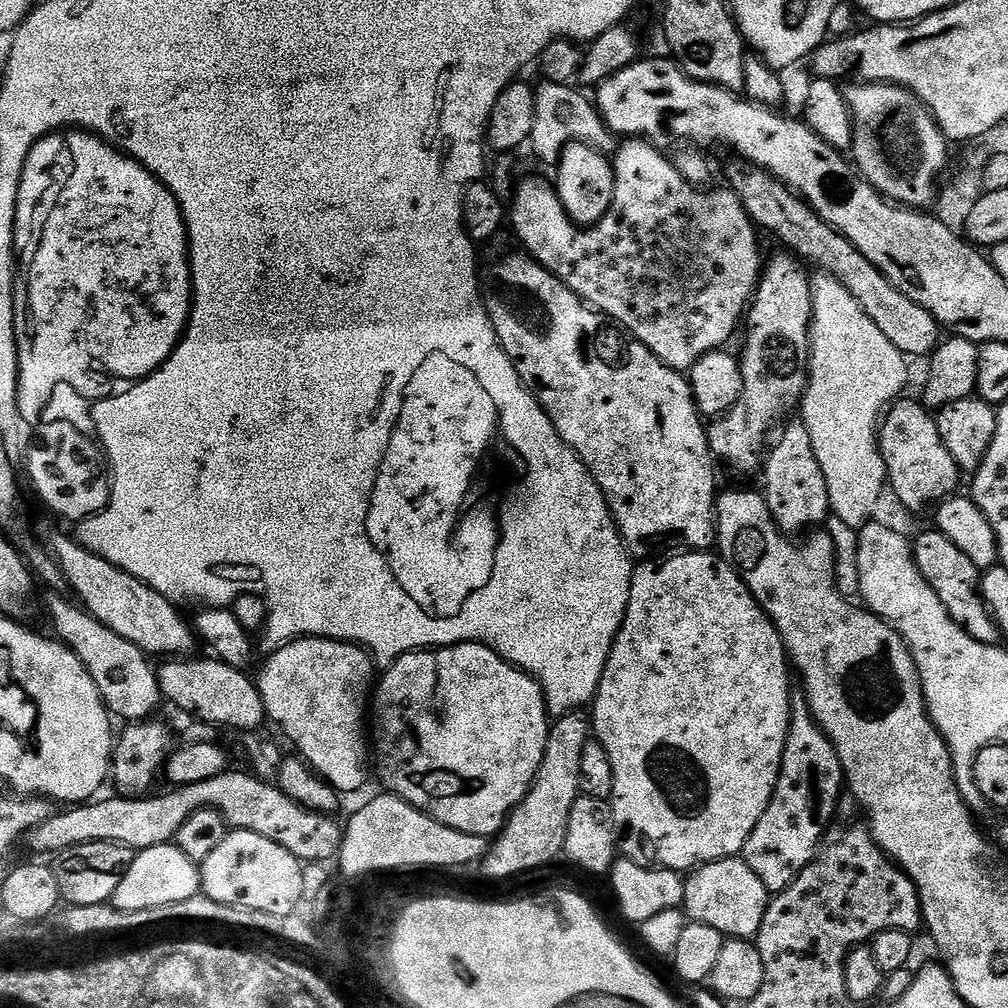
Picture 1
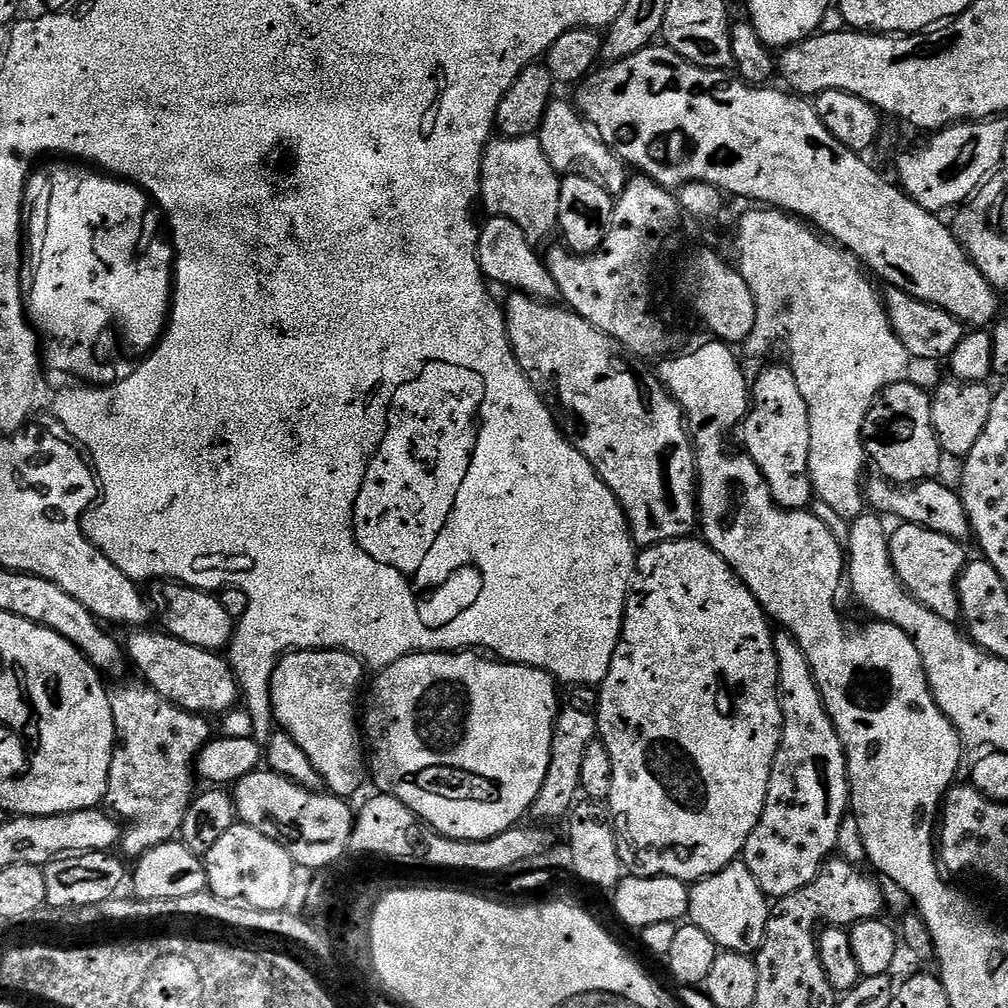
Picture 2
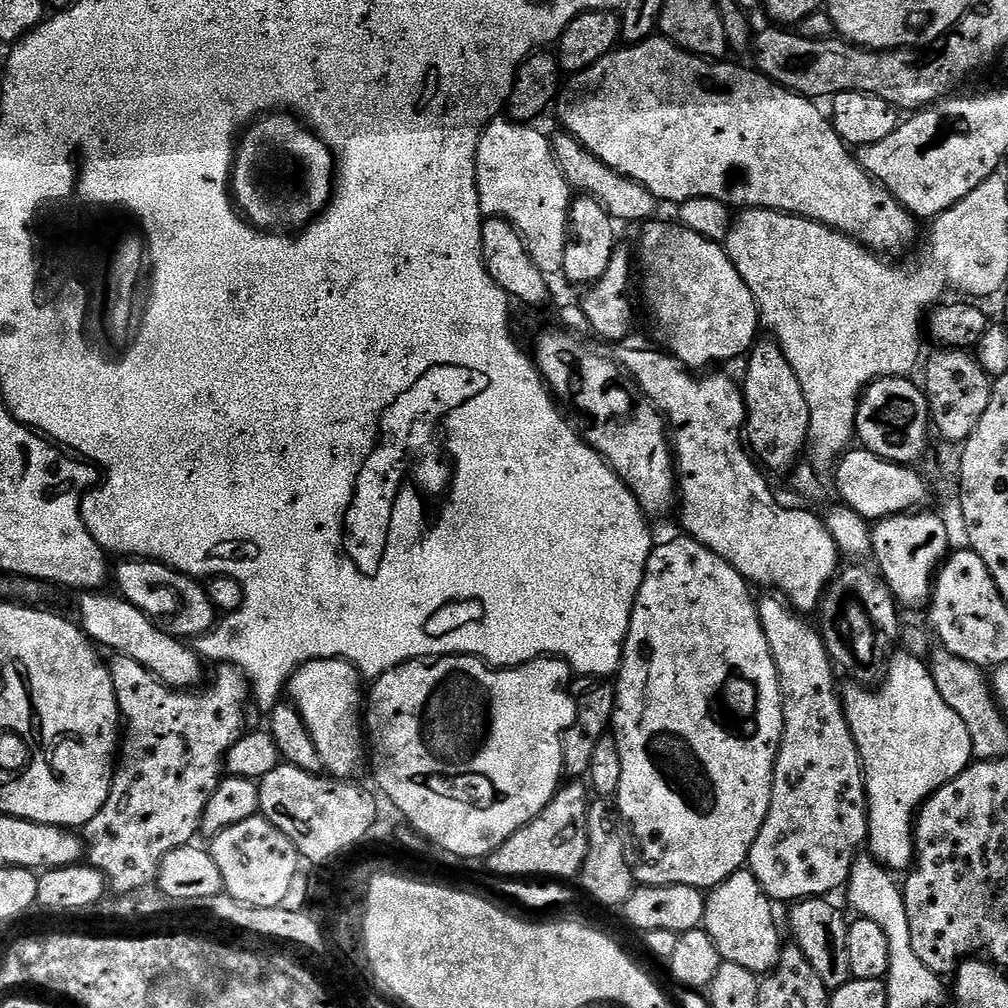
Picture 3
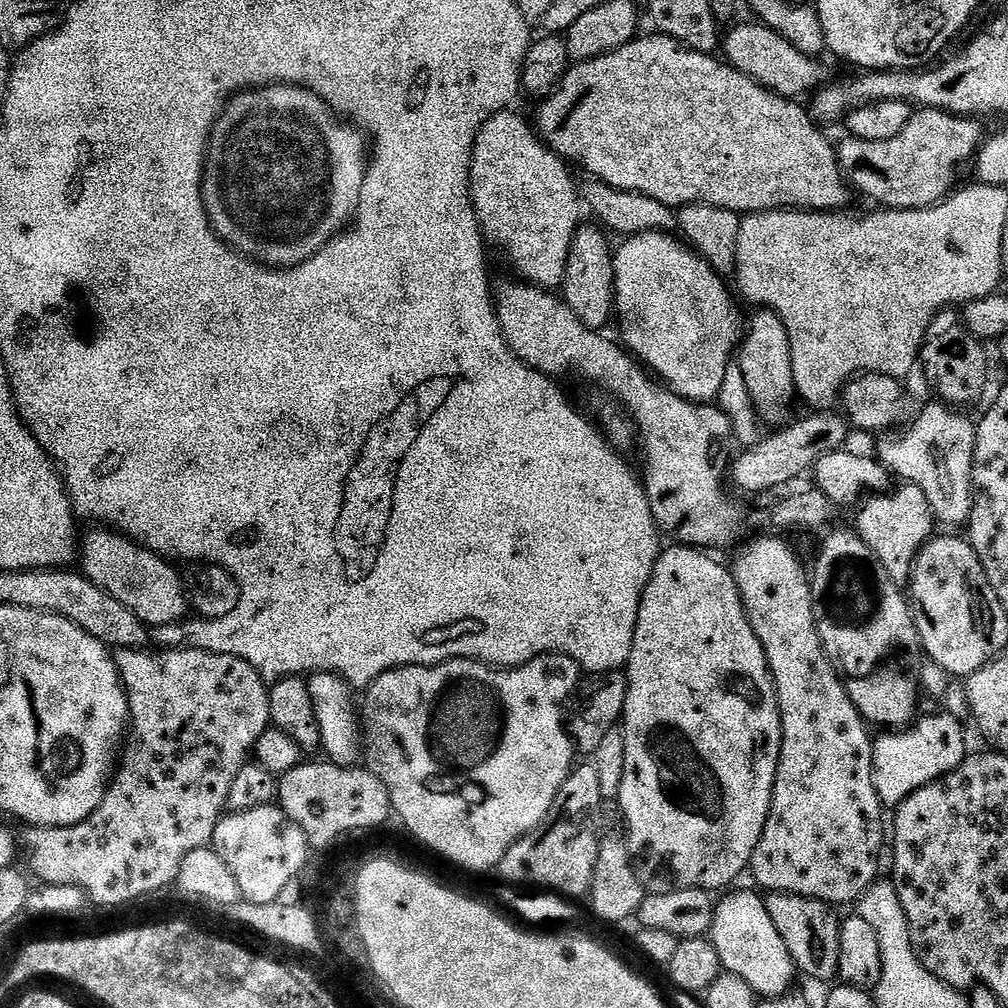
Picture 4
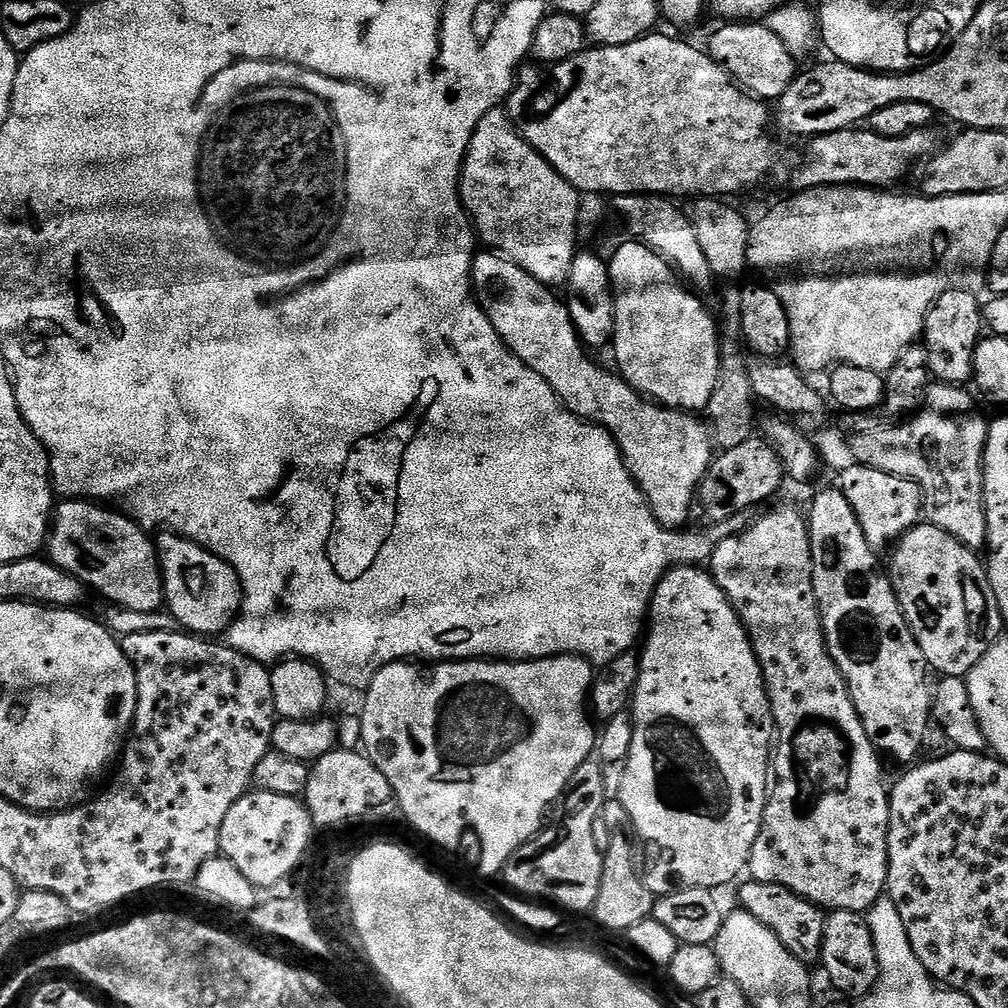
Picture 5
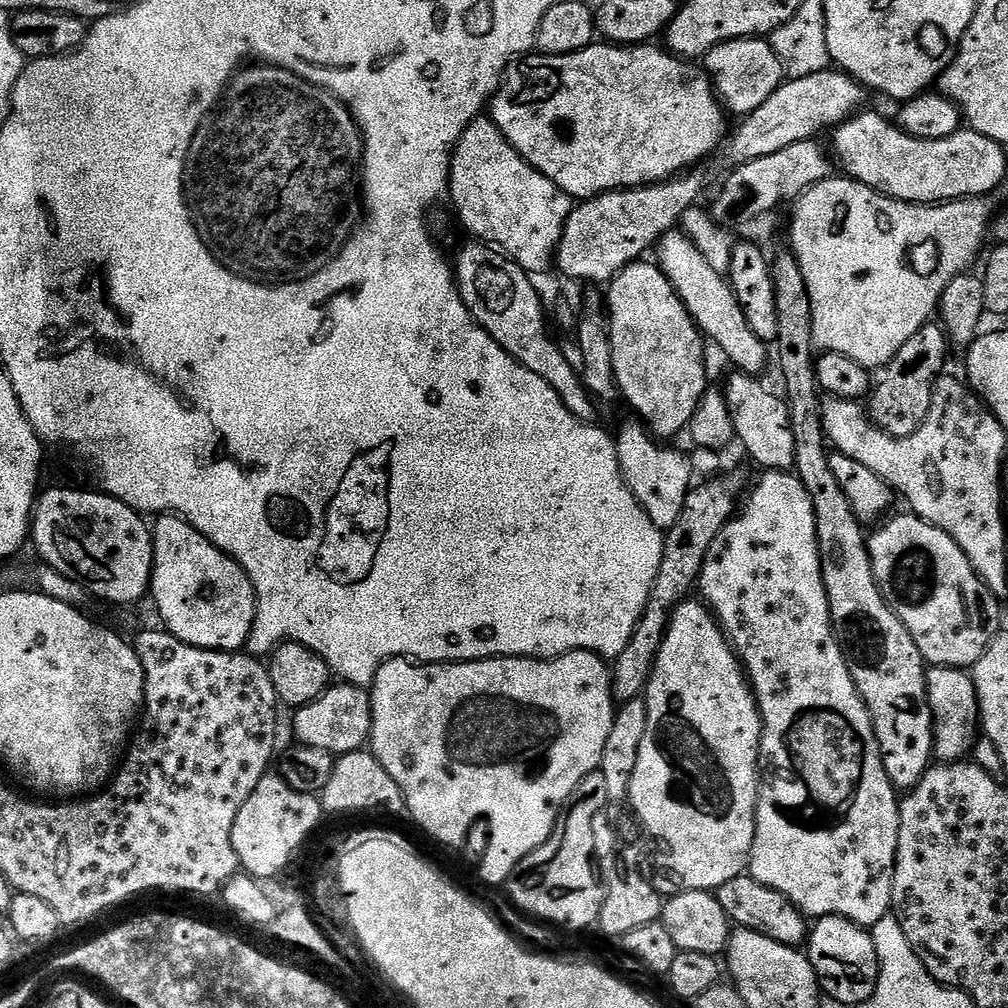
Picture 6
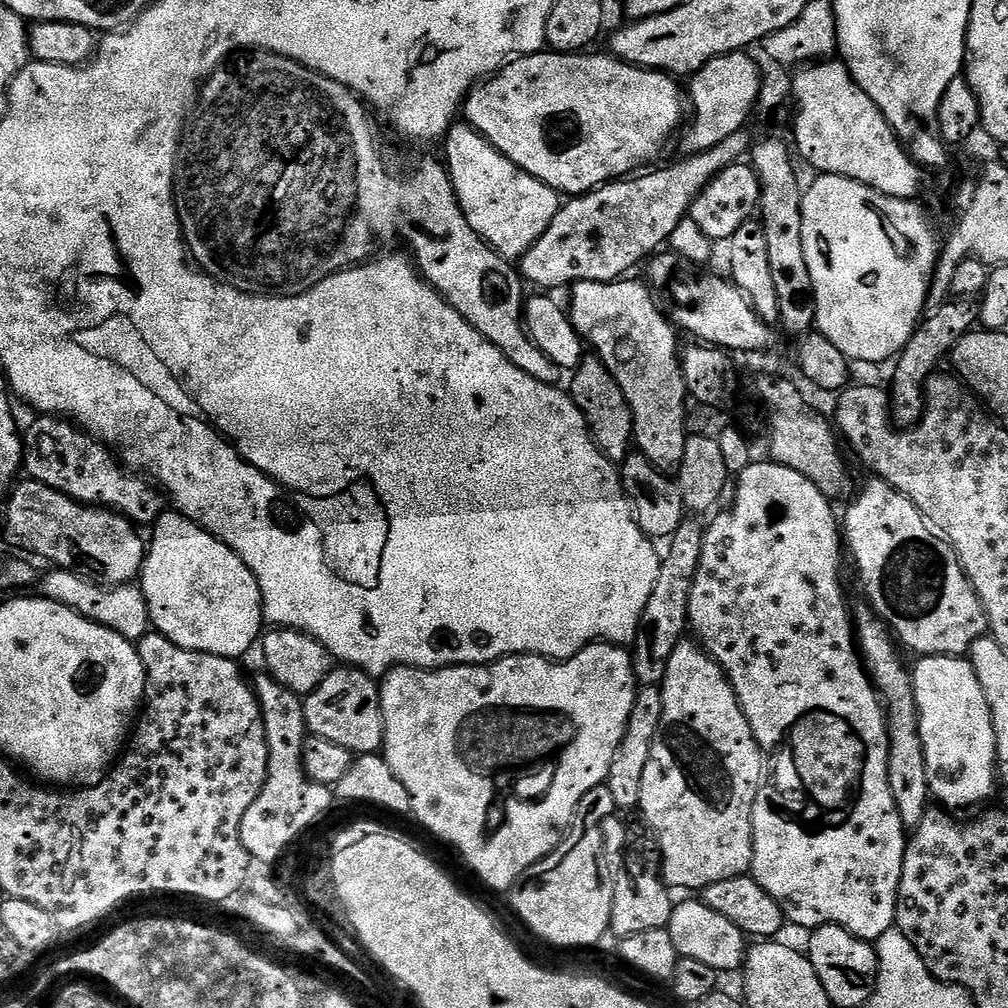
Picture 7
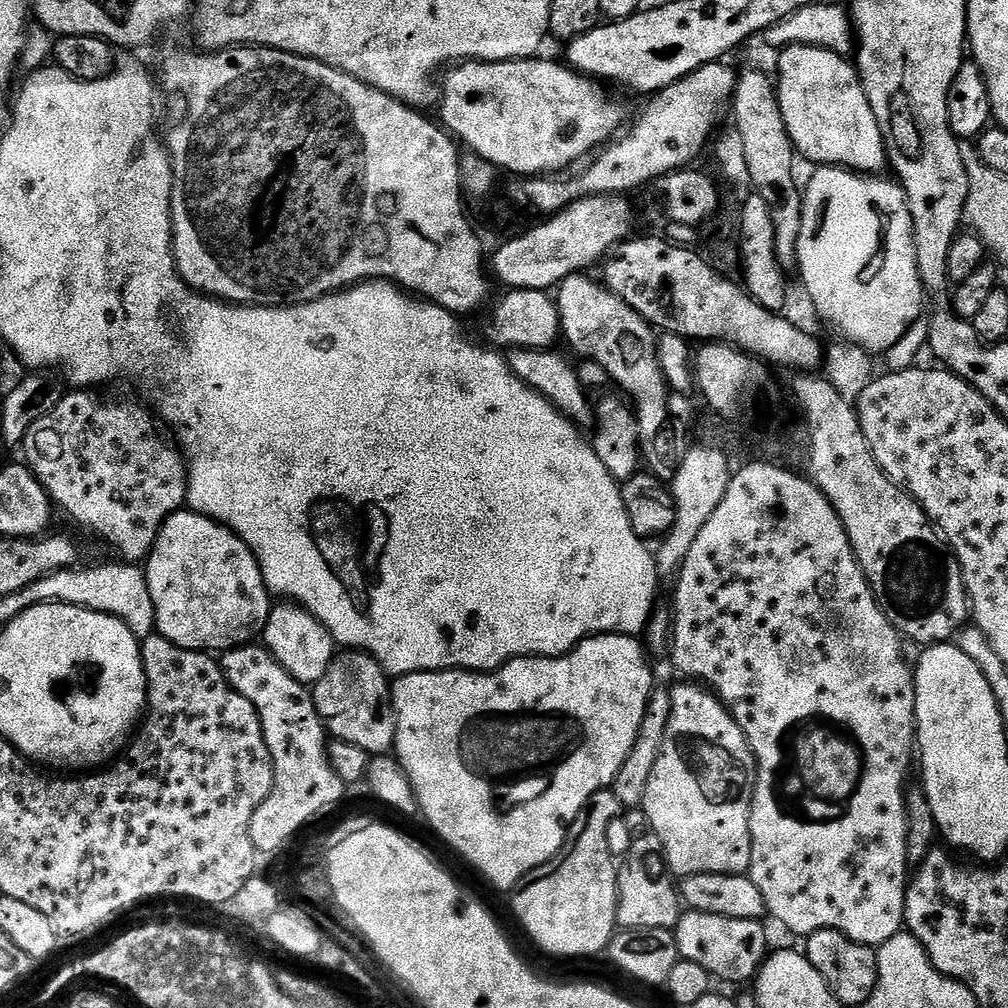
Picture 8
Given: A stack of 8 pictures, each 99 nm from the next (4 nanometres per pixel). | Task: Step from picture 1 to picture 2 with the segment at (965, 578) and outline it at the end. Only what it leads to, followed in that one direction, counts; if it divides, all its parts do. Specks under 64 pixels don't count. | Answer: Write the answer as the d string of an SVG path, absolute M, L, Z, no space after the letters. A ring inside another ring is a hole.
M901 523L897 532L893 531L888 538L888 549L890 550L890 558L894 570L898 574L898 578L904 584L904 589L918 602L922 602L922 606L926 606L930 610L934 610L934 614L938 614L938 618L946 618L947 620L956 622L961 619L960 611L960 574L964 570L966 557L964 557L965 545L961 541L954 538L946 538L946 534L938 534L934 530L926 530L917 524Z

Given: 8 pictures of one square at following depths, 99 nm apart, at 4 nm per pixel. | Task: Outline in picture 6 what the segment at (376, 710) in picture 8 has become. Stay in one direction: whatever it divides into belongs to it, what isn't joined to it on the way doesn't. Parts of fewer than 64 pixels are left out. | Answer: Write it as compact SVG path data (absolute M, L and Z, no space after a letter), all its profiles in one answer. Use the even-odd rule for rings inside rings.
M343 682L333 683L314 702L307 704L305 708L295 709L292 720L292 728L301 745L306 748L317 748L326 750L333 756L339 758L348 752L361 751L369 743L372 735L372 698L365 689L356 684L345 684Z

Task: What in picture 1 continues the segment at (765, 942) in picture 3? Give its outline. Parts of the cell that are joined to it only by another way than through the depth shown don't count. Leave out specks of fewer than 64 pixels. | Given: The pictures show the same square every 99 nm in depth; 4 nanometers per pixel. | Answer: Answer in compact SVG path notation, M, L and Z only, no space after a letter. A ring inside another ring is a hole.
M743 858L701 864L684 880L683 911L689 921L705 924L726 938L751 941L762 926L770 893Z

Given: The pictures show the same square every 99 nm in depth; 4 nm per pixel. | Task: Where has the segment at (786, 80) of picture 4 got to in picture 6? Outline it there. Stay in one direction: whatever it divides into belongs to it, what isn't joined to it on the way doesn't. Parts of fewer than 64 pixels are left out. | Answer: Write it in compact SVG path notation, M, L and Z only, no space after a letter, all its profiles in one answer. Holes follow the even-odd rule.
M743 36L714 46L702 57L702 67L708 73L720 103L736 118L749 116L758 110L758 106L762 106L762 102L766 102L766 98L770 98L770 94L774 94L786 79L778 54L774 54L767 39L759 36Z

